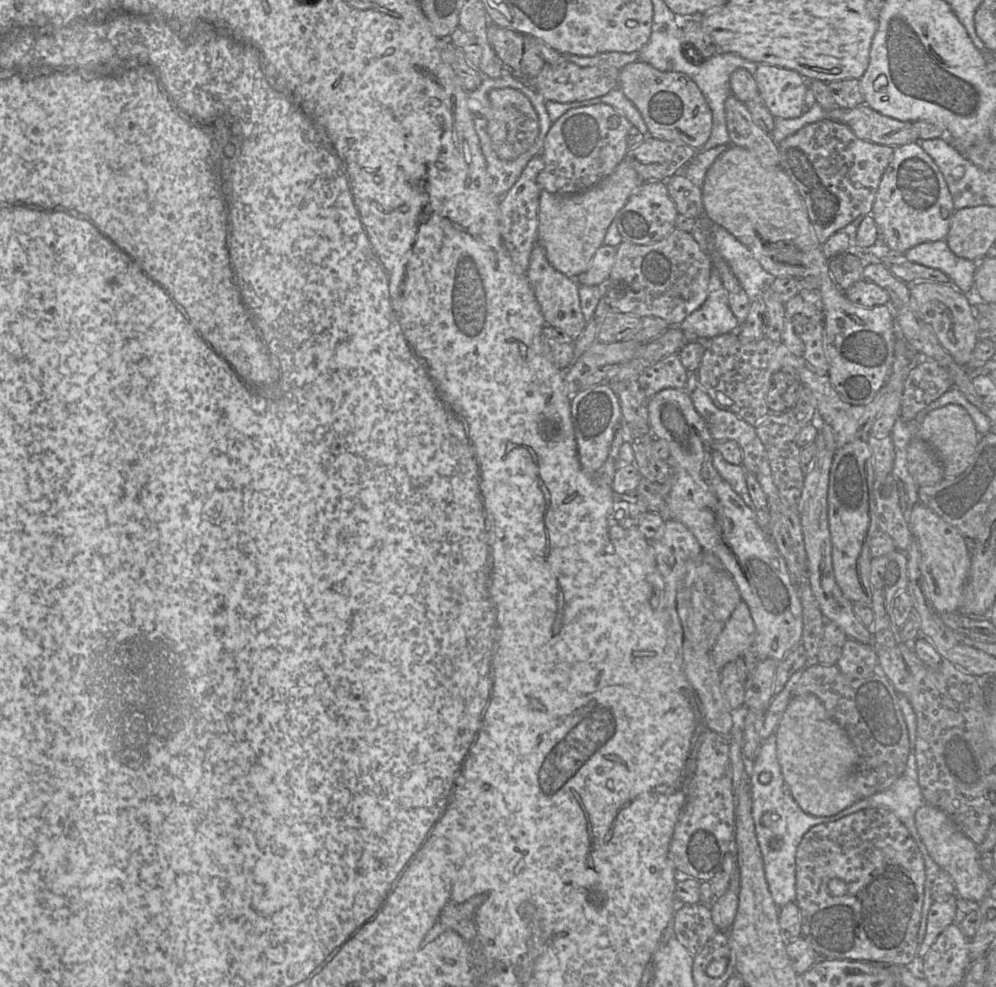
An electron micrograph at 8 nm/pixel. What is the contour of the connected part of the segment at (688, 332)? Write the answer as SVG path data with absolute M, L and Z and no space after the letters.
M712 272L708 296L703 305L686 317L679 328L688 341L710 340L731 333L740 323L728 304L728 292L718 275Z

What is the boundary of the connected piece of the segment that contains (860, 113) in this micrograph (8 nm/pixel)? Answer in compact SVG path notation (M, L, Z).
M865 104L850 109L835 107L826 113L826 119L848 126L861 140L882 146L897 147L919 141L911 122L882 115Z

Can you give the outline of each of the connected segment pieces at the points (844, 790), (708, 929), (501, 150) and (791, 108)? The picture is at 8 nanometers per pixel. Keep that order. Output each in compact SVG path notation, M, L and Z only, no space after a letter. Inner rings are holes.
M814 694L793 697L776 733L777 760L787 788L806 813L833 816L859 799L847 785L847 778L857 762L857 751L844 729L827 713Z
M702 904L679 905L673 915L673 931L682 944L691 954L698 953L704 945L718 931L711 918L711 908Z
M513 88L493 89L488 95L491 108L487 119L487 130L497 157L513 160L525 153L539 134L539 118L530 100L519 90Z
M758 64L754 78L761 100L775 118L797 118L807 110L809 82L795 70Z

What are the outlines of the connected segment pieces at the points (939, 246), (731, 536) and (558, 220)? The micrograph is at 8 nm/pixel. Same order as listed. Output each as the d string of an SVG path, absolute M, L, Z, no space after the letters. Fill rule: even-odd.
M945 240L918 244L903 254L910 262L943 272L952 285L962 293L974 287L974 276L979 261L971 261L956 256Z
M673 388L663 389L658 393L656 393L655 395L648 398L647 409L648 409L649 425L654 438L664 441L668 446L669 457L667 459L667 463L671 468L670 476L672 476L674 480L671 490L665 499L665 505L666 505L665 509L661 509L659 510L659 512L657 511L650 511L650 512L659 513L666 519L677 520L682 524L684 524L693 533L693 535L695 536L701 547L704 549L704 551L706 553L712 553L721 561L725 570L730 574L733 581L735 582L739 590L739 593L741 595L742 601L744 601L749 607L751 617L755 625L755 640L753 642L752 647L757 651L759 660L772 659L776 662L781 661L794 646L799 645L801 643L802 631L803 631L802 604L800 602L800 599L798 598L796 588L791 581L790 574L784 558L781 556L781 554L779 553L778 549L771 541L771 539L759 526L756 519L755 510L748 507L744 503L742 498L732 489L732 487L726 481L724 481L721 478L721 476L714 468L712 462L712 451L713 451L714 441L709 433L708 427L704 419L695 409L691 401L691 398L689 396L689 393L686 390L679 390Z
M623 161L601 182L578 194L554 194L542 191L538 211L537 242L544 248L547 260L559 272L576 279L588 270L596 251L617 213L629 197L643 184L629 161Z

